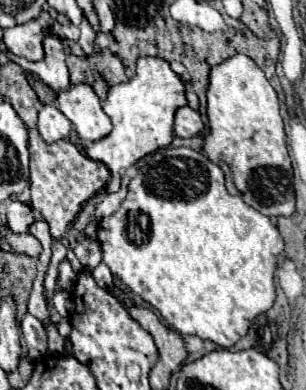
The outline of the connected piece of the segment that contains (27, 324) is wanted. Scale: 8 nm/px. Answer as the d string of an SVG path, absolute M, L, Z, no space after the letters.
M26 314L24 320L20 322L20 328L28 346L28 356L32 360L42 360L48 354L48 338L40 320L34 318L32 314Z

